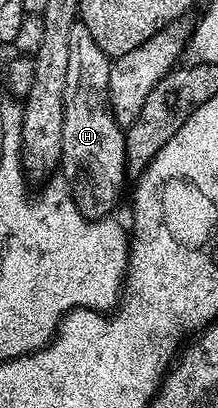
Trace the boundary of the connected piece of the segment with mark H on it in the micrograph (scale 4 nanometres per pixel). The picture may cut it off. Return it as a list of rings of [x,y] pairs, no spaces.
[[[80,20],[73,23],[69,55],[67,56],[67,84],[63,104],[63,136],[61,137],[60,173],[79,212],[85,218],[107,218],[114,213],[117,201],[125,190],[127,179],[125,159],[126,131],[111,113],[109,96],[109,67],[111,59],[102,52],[91,32]]]

